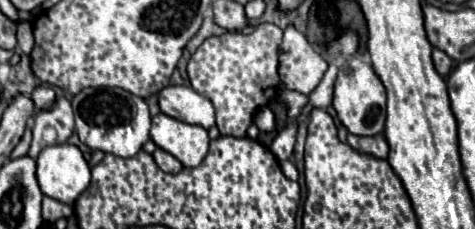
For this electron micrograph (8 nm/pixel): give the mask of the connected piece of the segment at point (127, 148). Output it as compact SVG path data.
M84 88L72 98L72 108L80 142L92 150L130 158L142 150L144 142L150 140L148 104L124 88Z

